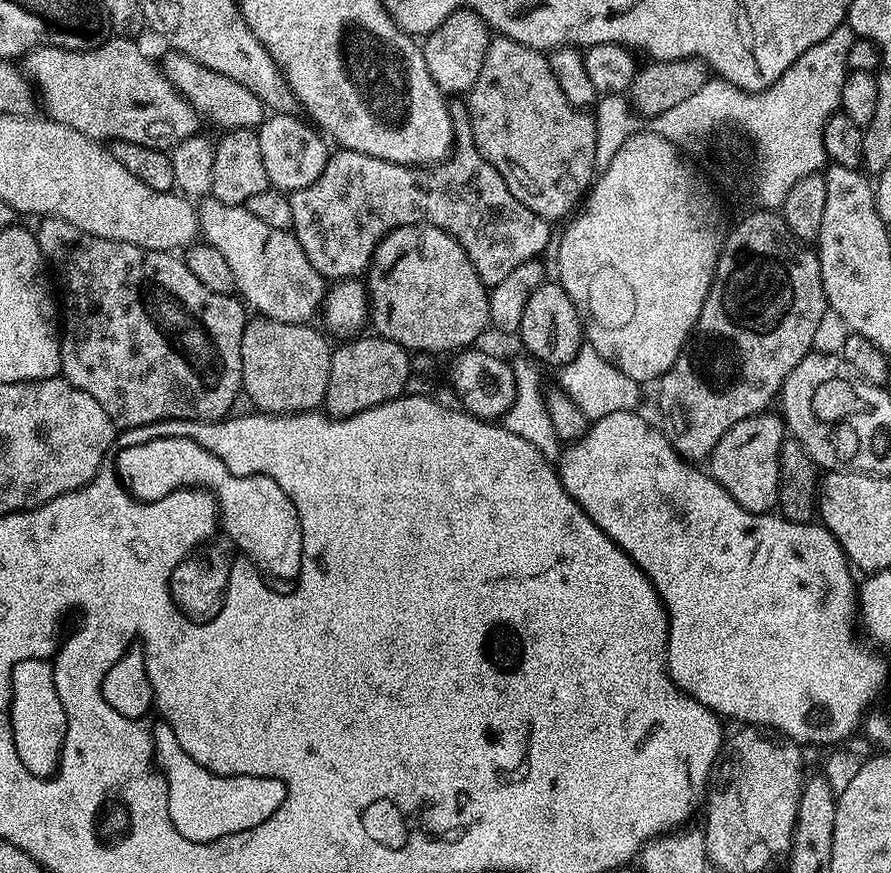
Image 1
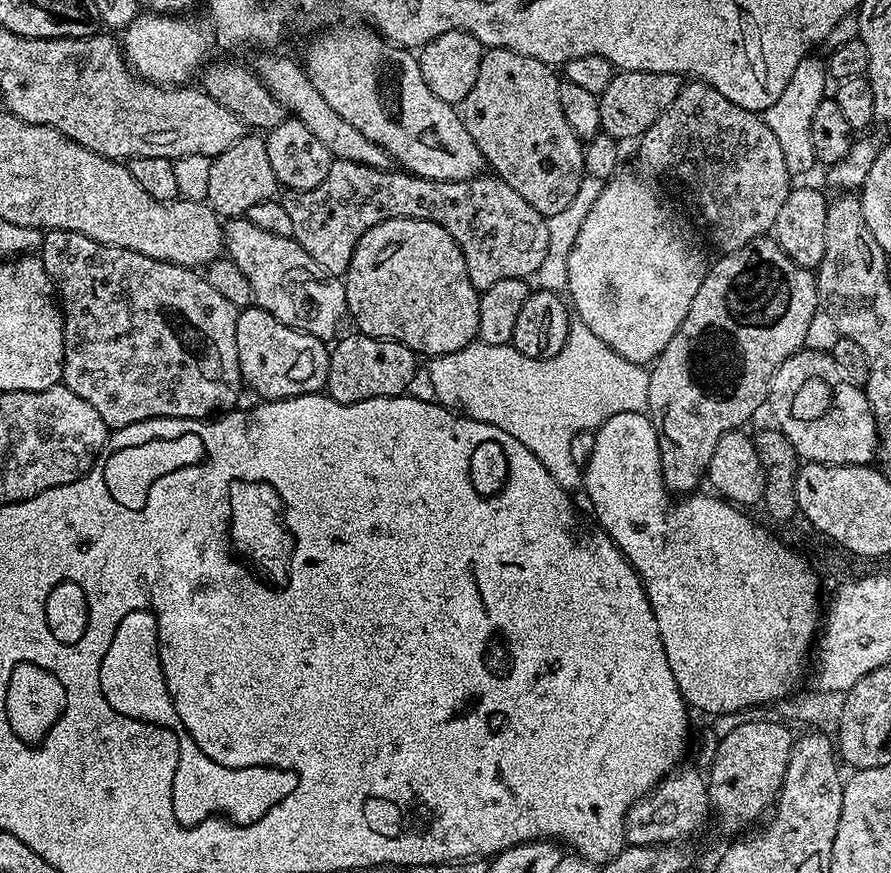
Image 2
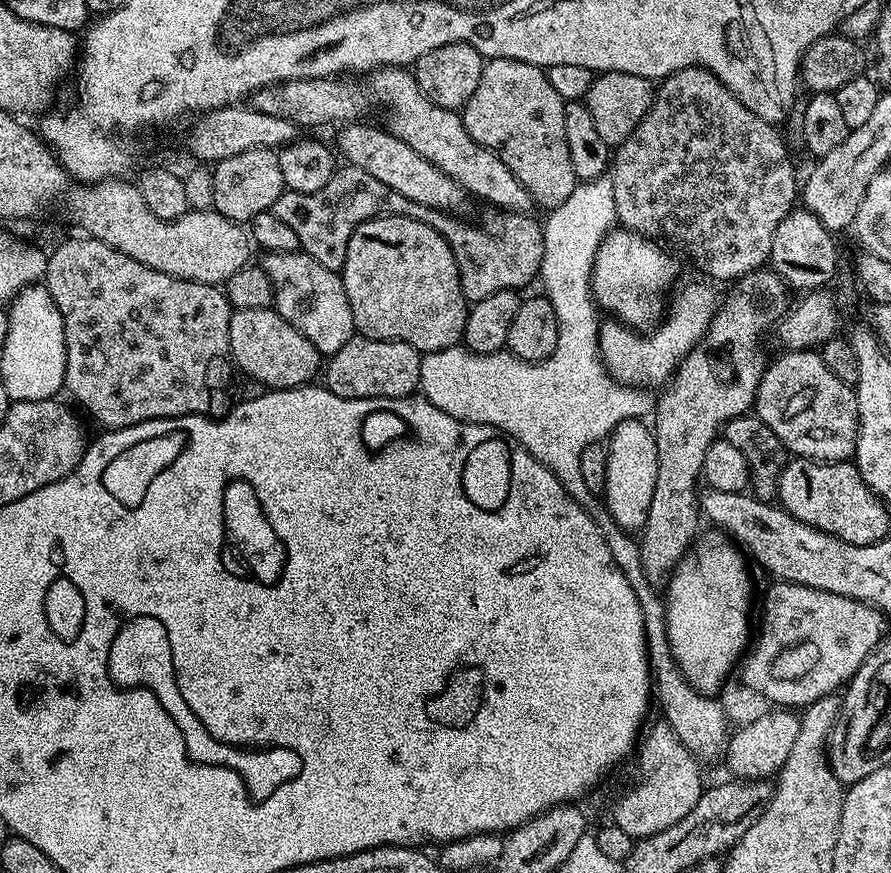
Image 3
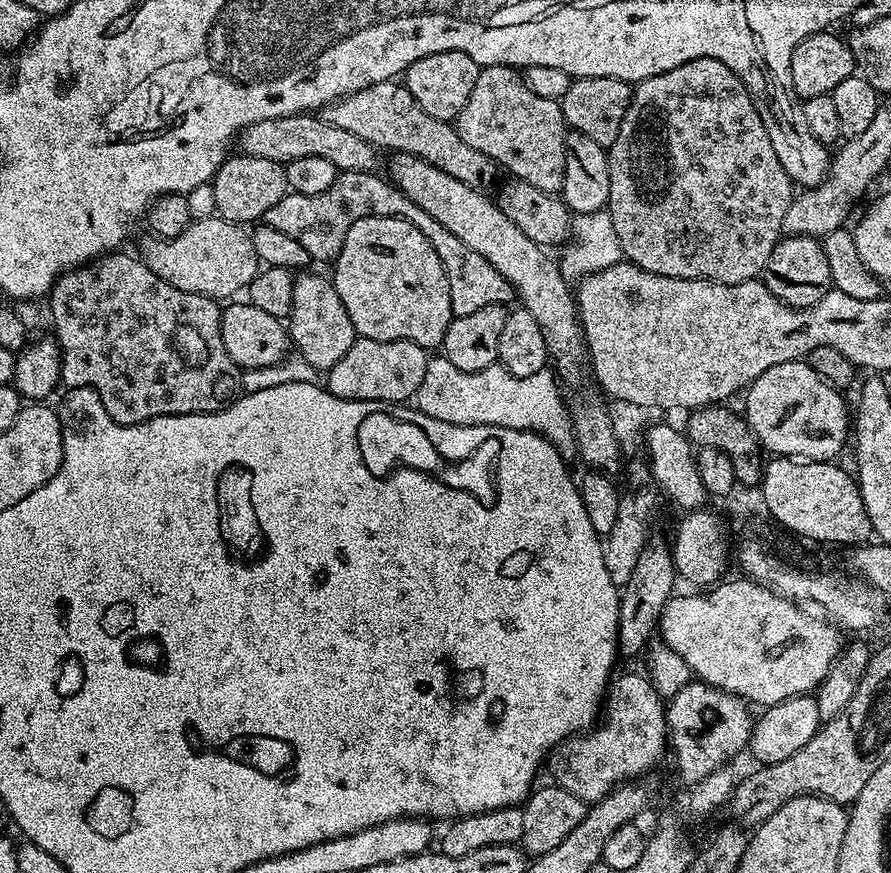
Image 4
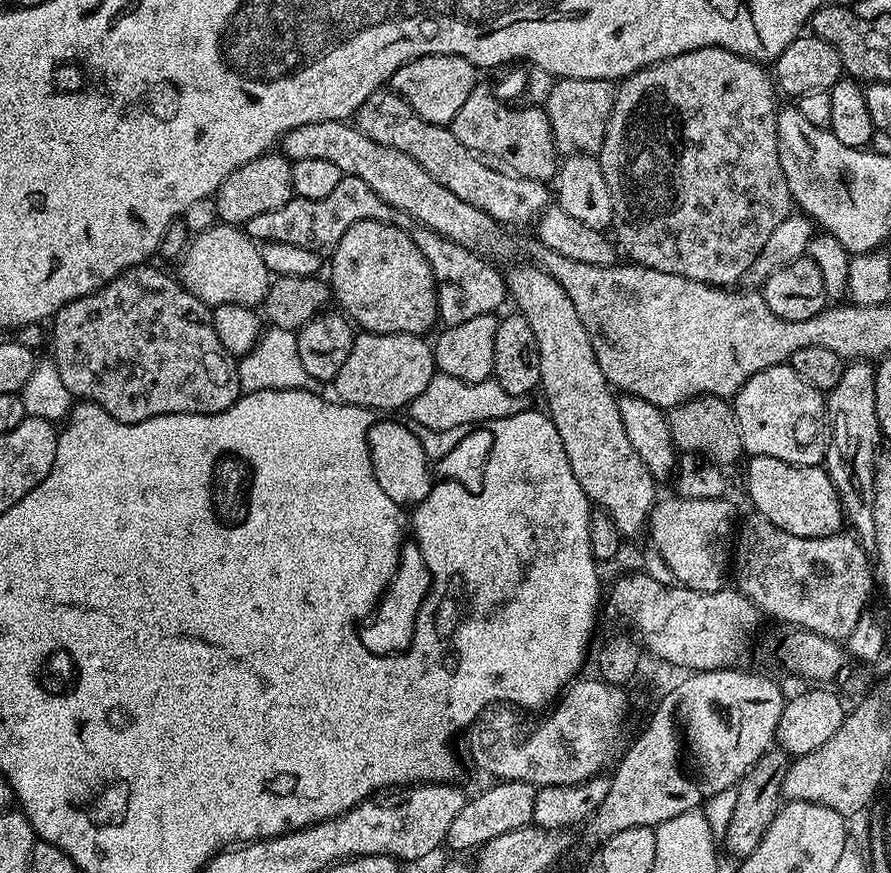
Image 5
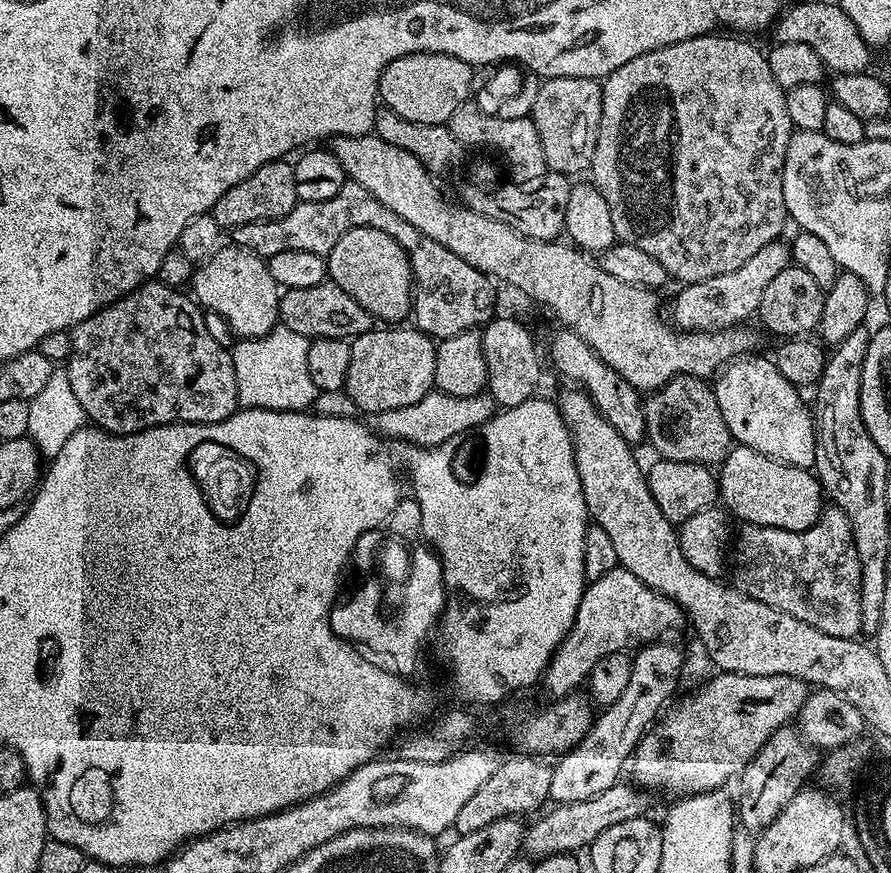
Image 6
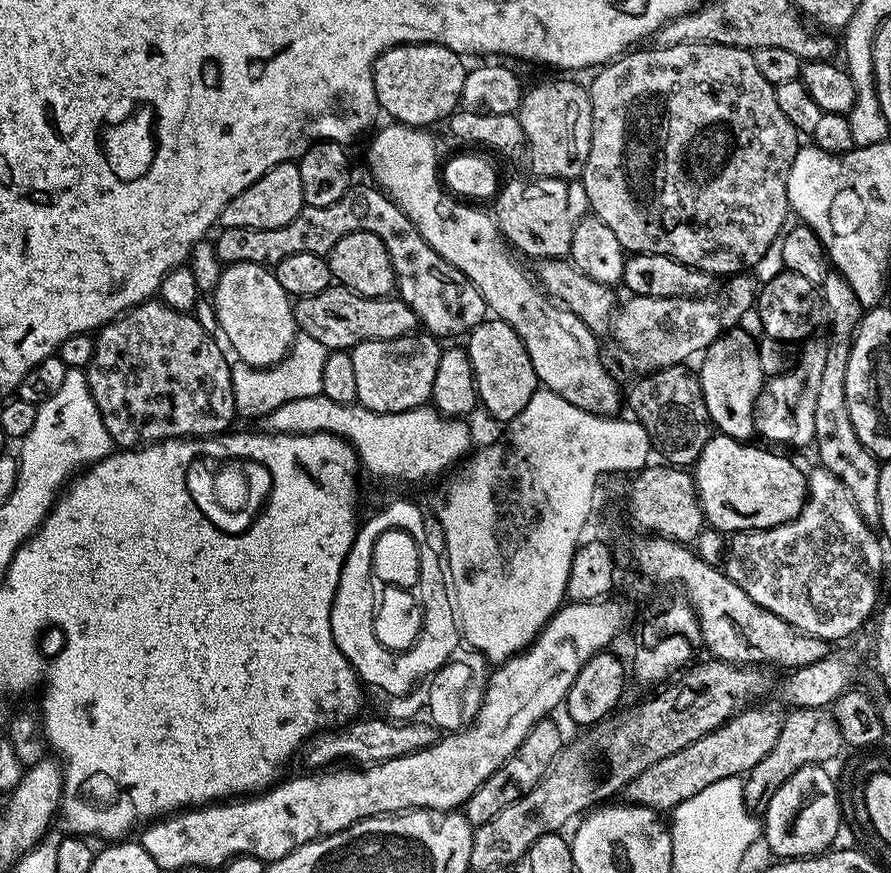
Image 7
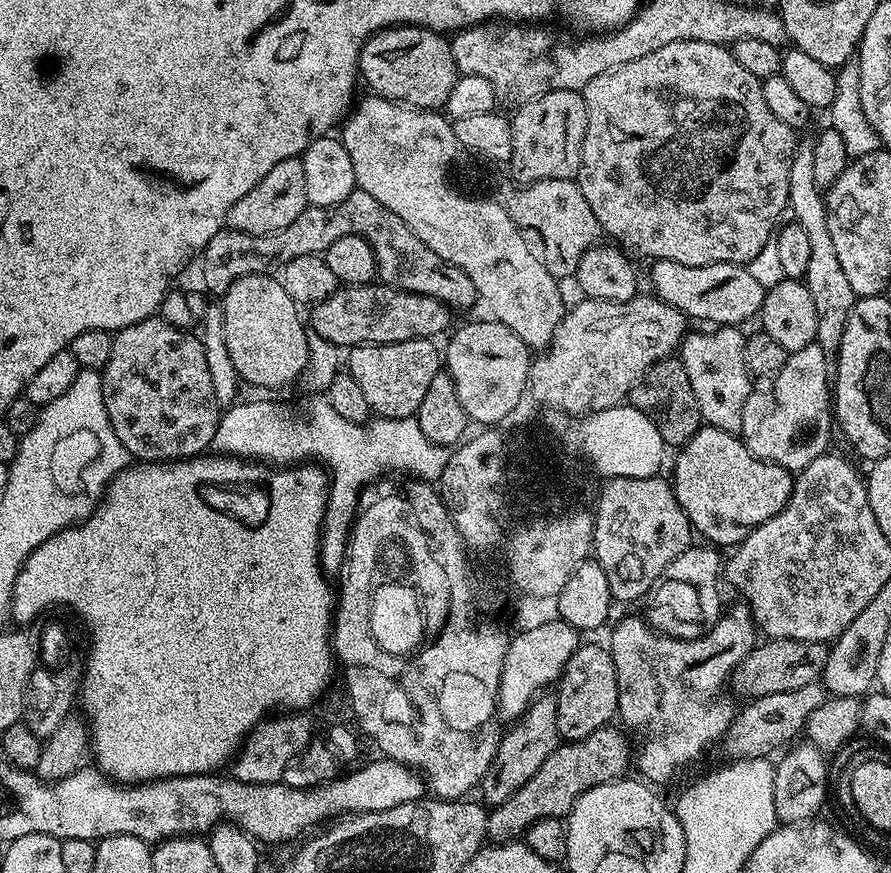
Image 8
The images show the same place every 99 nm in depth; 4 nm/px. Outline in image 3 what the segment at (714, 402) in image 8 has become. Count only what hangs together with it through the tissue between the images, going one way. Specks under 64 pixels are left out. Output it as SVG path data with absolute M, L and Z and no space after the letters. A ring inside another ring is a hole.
M788 350L785 353L785 356L778 357L769 368L763 369L756 391L755 415L759 416L762 422L766 422L766 426L770 426L774 434L778 434L785 449L797 457L817 462L847 461L855 453L856 431L860 425L855 391L834 378L830 370L826 370L819 351Z

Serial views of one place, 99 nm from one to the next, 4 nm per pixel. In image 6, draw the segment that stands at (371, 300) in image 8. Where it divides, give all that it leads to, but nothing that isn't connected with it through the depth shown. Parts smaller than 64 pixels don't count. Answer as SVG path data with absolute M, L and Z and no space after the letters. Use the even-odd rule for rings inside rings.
M331 282L306 286L306 290L287 289L280 297L279 323L312 340L351 341L374 327L371 314L362 310L362 306L358 306L358 302L354 302L354 298L350 298L342 286Z

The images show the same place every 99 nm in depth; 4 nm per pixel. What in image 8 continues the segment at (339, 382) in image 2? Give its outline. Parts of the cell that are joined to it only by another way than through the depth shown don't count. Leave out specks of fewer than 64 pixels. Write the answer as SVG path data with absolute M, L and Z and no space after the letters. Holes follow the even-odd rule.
M435 339L393 344L360 344L357 348L347 349L346 371L352 375L354 382L358 382L358 387L362 389L362 395L366 397L369 409L377 417L385 416L391 420L407 416L415 417L418 406L422 406L422 398L426 395L426 389L430 387L434 374L442 371L442 352L439 347L436 349L436 344Z

